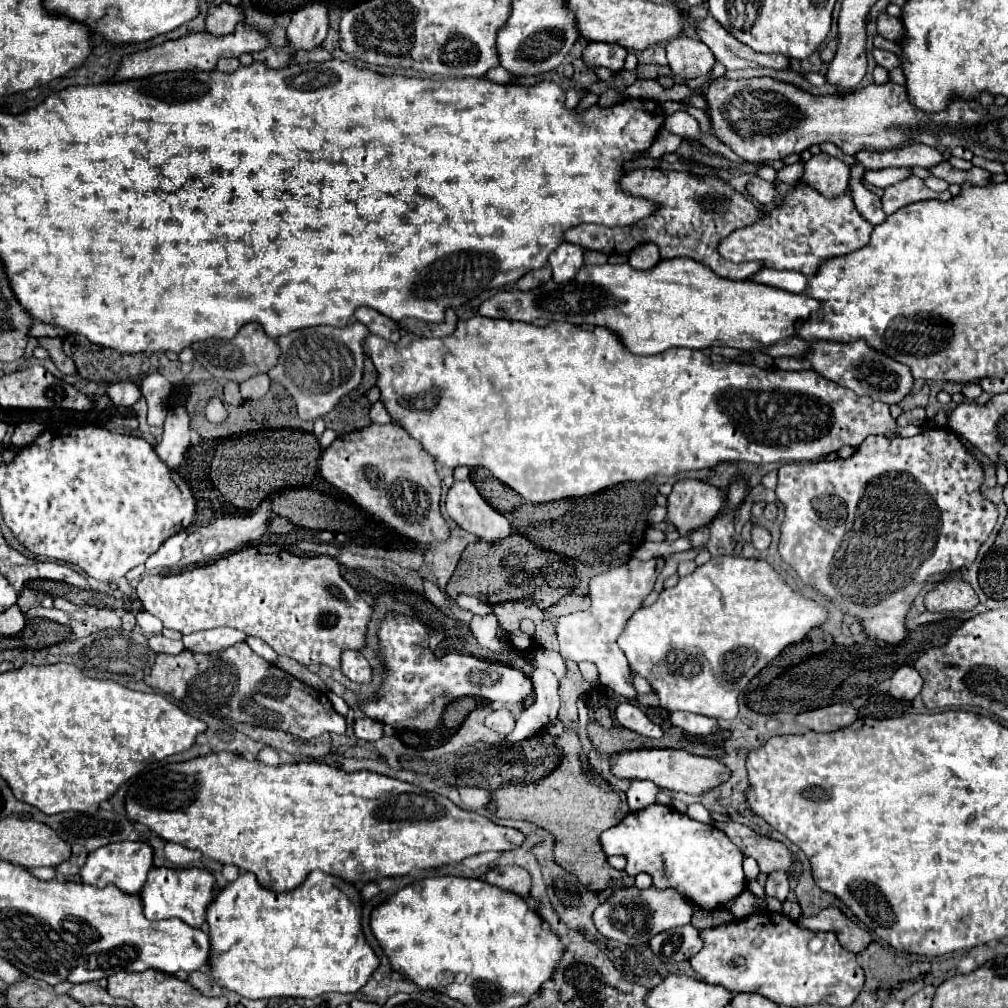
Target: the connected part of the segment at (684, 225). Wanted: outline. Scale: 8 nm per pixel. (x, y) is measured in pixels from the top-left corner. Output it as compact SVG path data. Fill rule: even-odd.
M636 168L622 174L620 188L622 192L642 196L654 202L658 210L652 216L646 216L646 220L638 220L636 224L622 228L572 226L570 230L566 230L564 240L582 246L584 250L598 250L604 254L628 254L636 244L656 242L660 246L662 258L686 256L704 266L710 266L714 274L728 280L746 280L762 268L758 262L726 262L718 254L720 238L726 238L736 228L754 224L764 214L742 192L736 192L724 180L712 176L696 176L690 172L662 172L658 168Z

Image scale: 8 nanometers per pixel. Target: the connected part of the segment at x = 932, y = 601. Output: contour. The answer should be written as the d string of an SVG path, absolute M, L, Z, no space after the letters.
M952 578L940 582L934 590L930 590L924 604L930 612L969 611L978 606L978 596L968 582Z

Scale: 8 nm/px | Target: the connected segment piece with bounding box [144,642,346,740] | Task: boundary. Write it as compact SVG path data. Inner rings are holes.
M246 642L216 654L194 654L190 650L176 656L158 654L152 670L144 676L144 682L164 694L170 694L174 700L180 700L186 708L196 710L198 706L200 712L208 712L220 720L226 718L232 722L274 728L302 740L318 738L324 732L346 732L344 716L332 708L322 690L306 686L272 662L264 660L252 652Z

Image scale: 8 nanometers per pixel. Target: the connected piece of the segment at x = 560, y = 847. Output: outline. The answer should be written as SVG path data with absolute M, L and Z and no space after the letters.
M564 732L556 738L556 746L564 752L562 762L552 770L546 778L532 784L504 784L490 792L488 810L492 810L498 818L526 820L554 836L554 860L566 872L574 874L586 888L594 892L602 892L614 886L614 880L622 876L622 872L614 870L606 862L606 854L598 842L598 836L624 818L620 814L622 796L612 790L604 780L590 778L584 770L584 756L580 754L580 740L576 732Z

